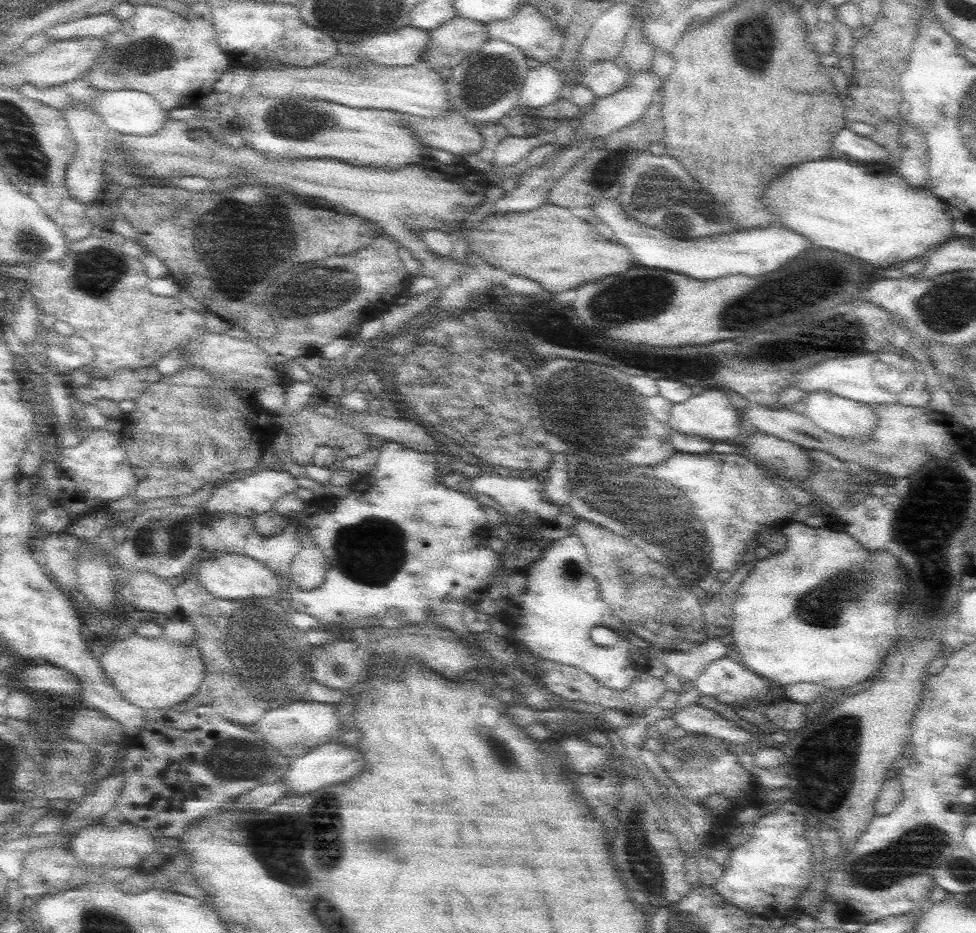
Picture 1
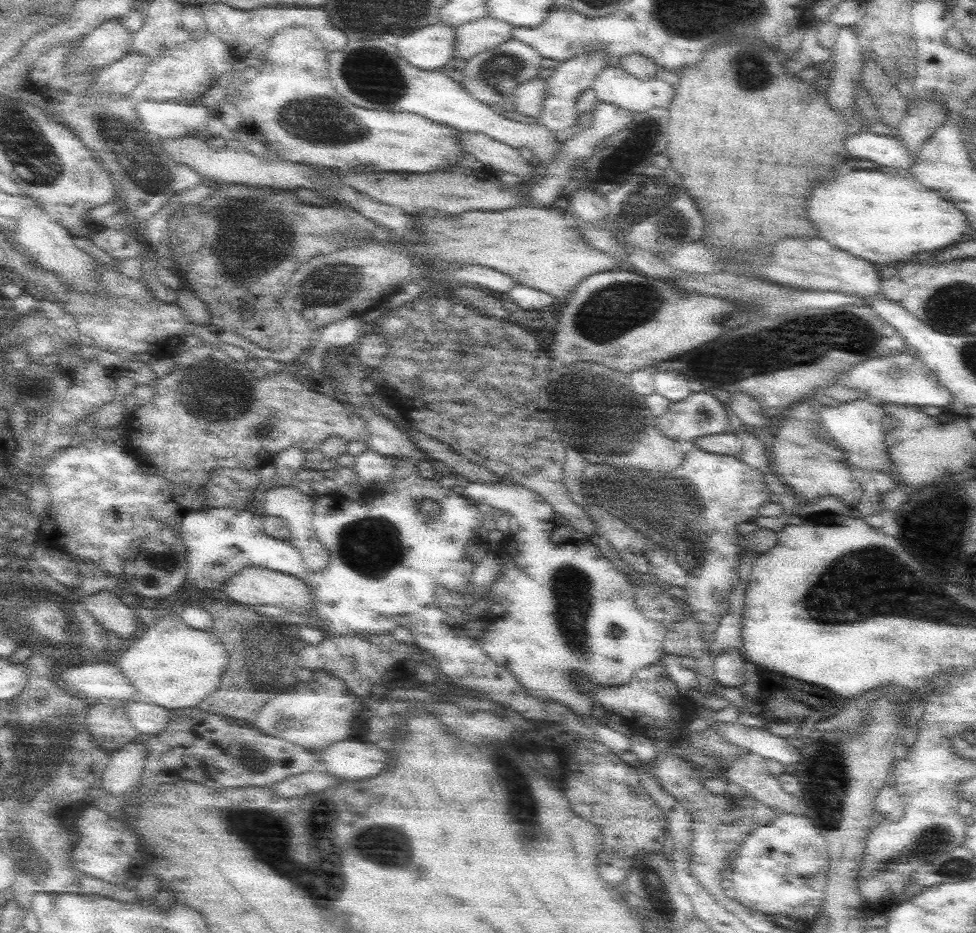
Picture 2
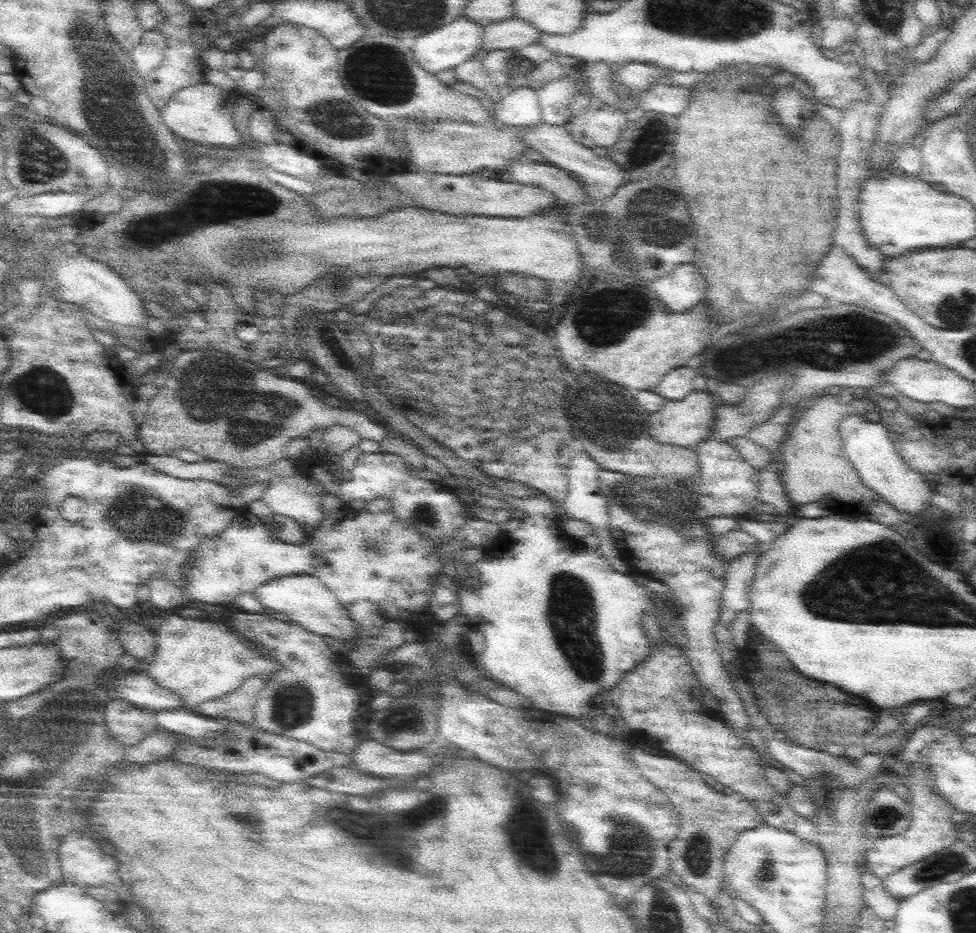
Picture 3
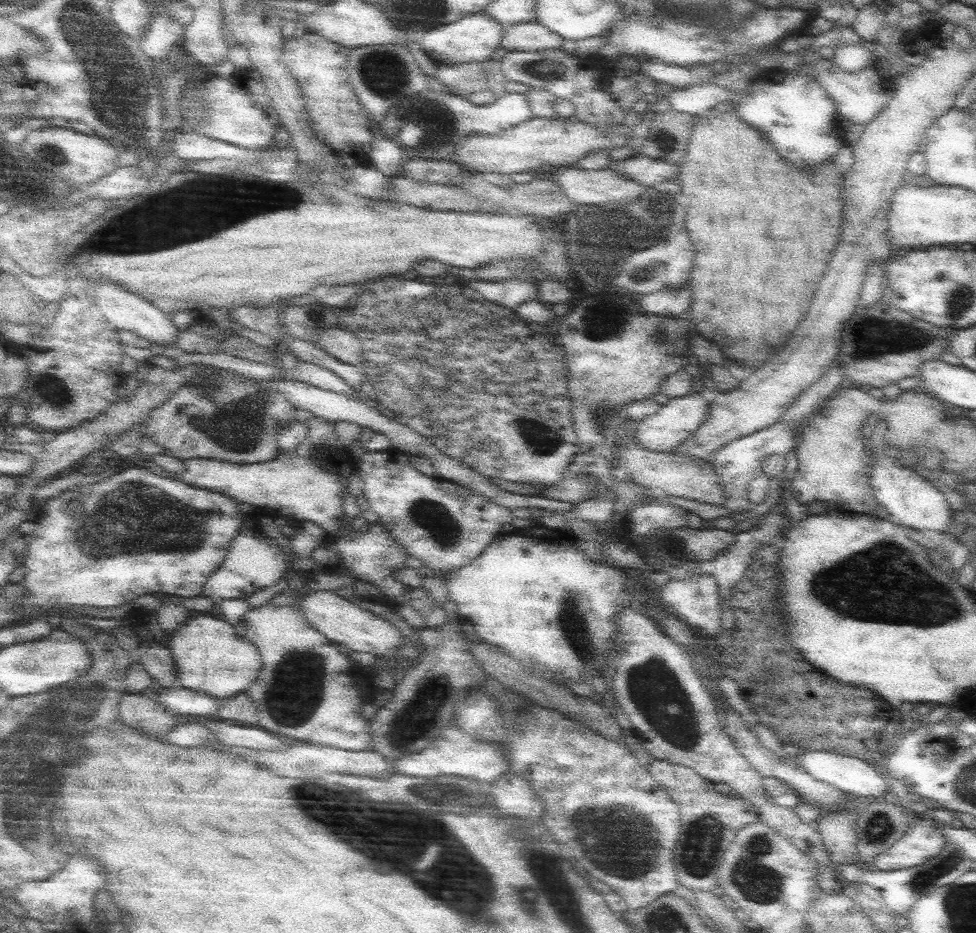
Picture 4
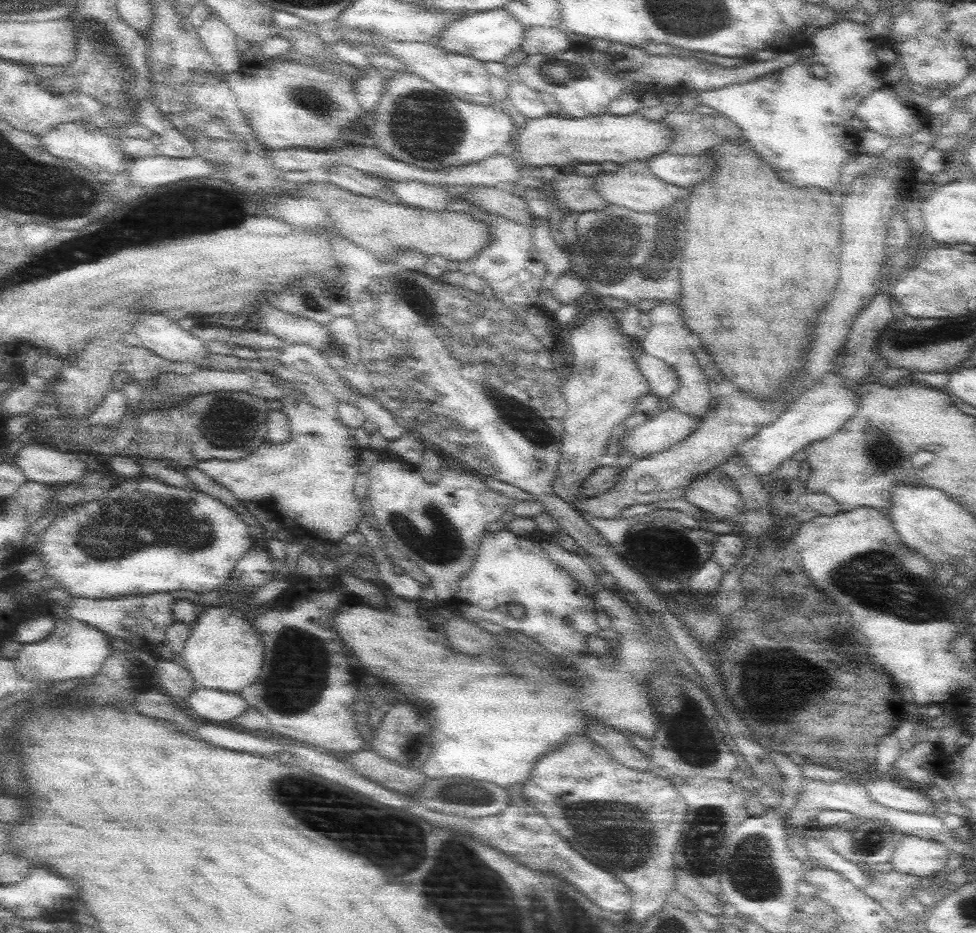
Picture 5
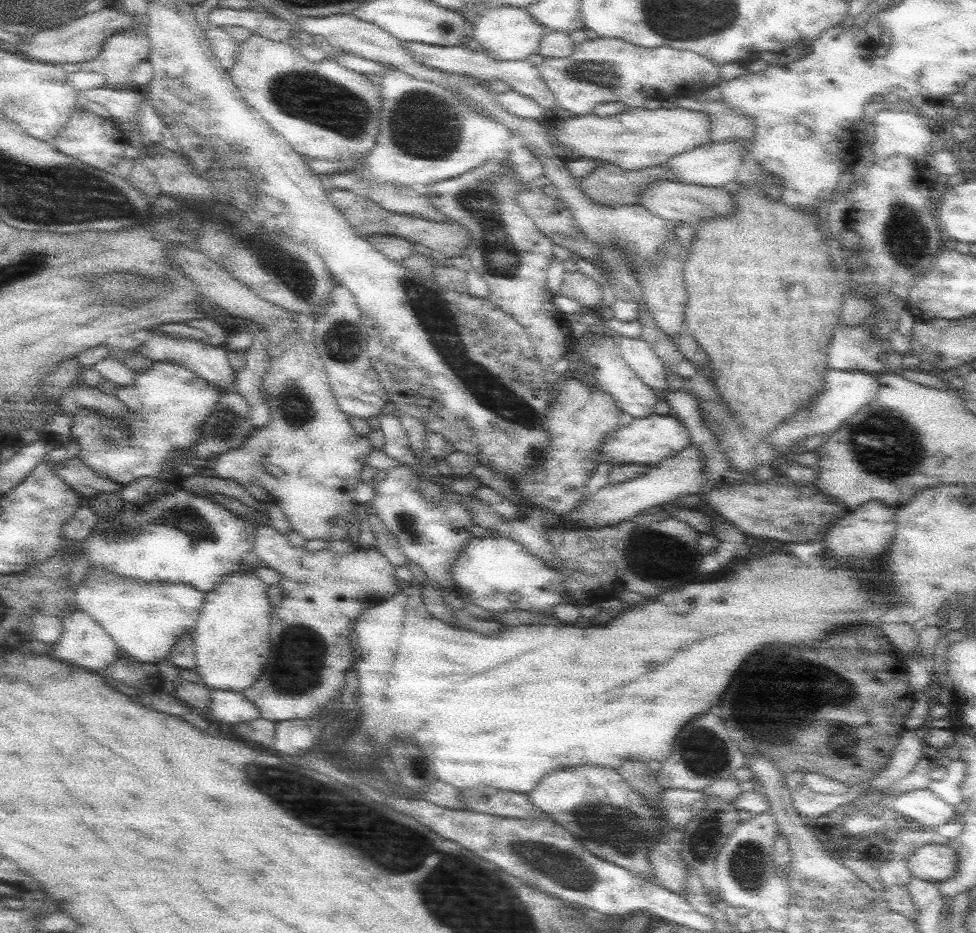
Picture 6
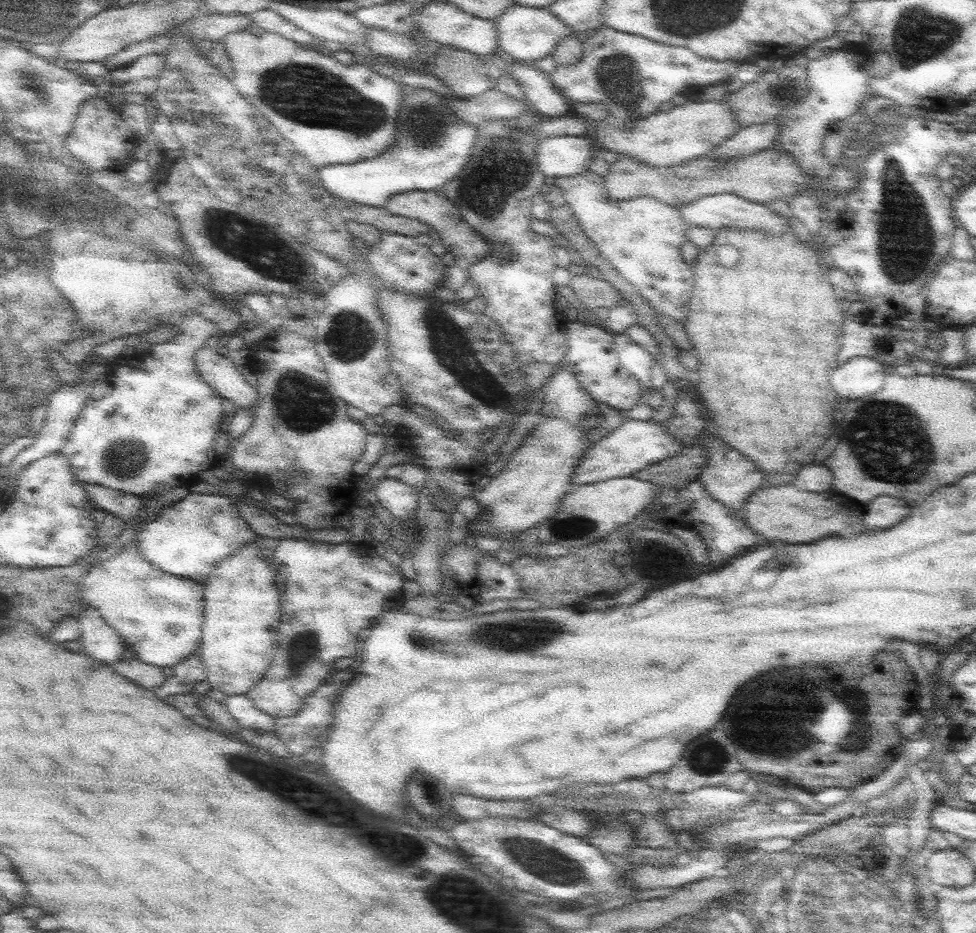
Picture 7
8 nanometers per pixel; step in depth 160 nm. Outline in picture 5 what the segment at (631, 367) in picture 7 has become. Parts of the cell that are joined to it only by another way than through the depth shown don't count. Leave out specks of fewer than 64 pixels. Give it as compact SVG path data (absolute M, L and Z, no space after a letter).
M640 346L640 349L634 348L634 353L638 357L636 358L638 367L642 369L642 373L650 383L651 393L659 398L670 400L674 392L677 392L679 385L679 376L676 370L666 364L664 360L645 352L642 346Z

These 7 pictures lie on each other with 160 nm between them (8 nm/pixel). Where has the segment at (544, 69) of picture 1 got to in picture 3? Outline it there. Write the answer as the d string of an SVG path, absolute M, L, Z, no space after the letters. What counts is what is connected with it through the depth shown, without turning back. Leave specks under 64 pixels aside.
M537 86L513 90L496 103L488 103L495 122L508 127L532 127L543 122Z

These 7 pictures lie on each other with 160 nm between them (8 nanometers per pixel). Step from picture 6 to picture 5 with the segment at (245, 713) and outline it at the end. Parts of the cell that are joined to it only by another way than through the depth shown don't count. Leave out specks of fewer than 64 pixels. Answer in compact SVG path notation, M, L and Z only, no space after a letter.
M196 689L182 705L193 716L208 718L212 722L228 722L238 718L249 706L240 693L214 689Z

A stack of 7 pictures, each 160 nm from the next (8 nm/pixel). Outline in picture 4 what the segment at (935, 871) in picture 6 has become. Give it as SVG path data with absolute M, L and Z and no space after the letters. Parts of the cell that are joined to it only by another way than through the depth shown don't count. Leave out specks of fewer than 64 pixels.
M919 818L914 828L908 829L904 836L872 863L878 871L883 872L913 868L940 854L946 844L942 829Z

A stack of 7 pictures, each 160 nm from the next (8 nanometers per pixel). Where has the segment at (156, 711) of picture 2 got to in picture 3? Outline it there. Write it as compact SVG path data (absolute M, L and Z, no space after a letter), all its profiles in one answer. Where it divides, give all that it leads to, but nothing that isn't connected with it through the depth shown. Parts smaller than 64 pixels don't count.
M182 706L176 710L159 710L155 712L157 723L173 733L180 733L189 738L212 738L220 736L224 732L224 722L212 720L206 716L198 716L186 707Z

